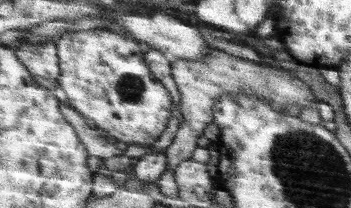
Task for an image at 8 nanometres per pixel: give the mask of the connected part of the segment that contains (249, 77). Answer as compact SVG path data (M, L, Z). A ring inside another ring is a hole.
M214 48L209 50L207 56L201 56L196 60L185 58L172 60L170 74L181 94L180 110L184 122L179 125L172 144L165 150L169 172L174 171L181 162L192 159L198 137L202 136L204 128L215 120L214 106L221 96L232 92L259 96L274 108L284 108L293 112L299 112L317 100L307 84L292 78L288 72L278 66L242 59Z

